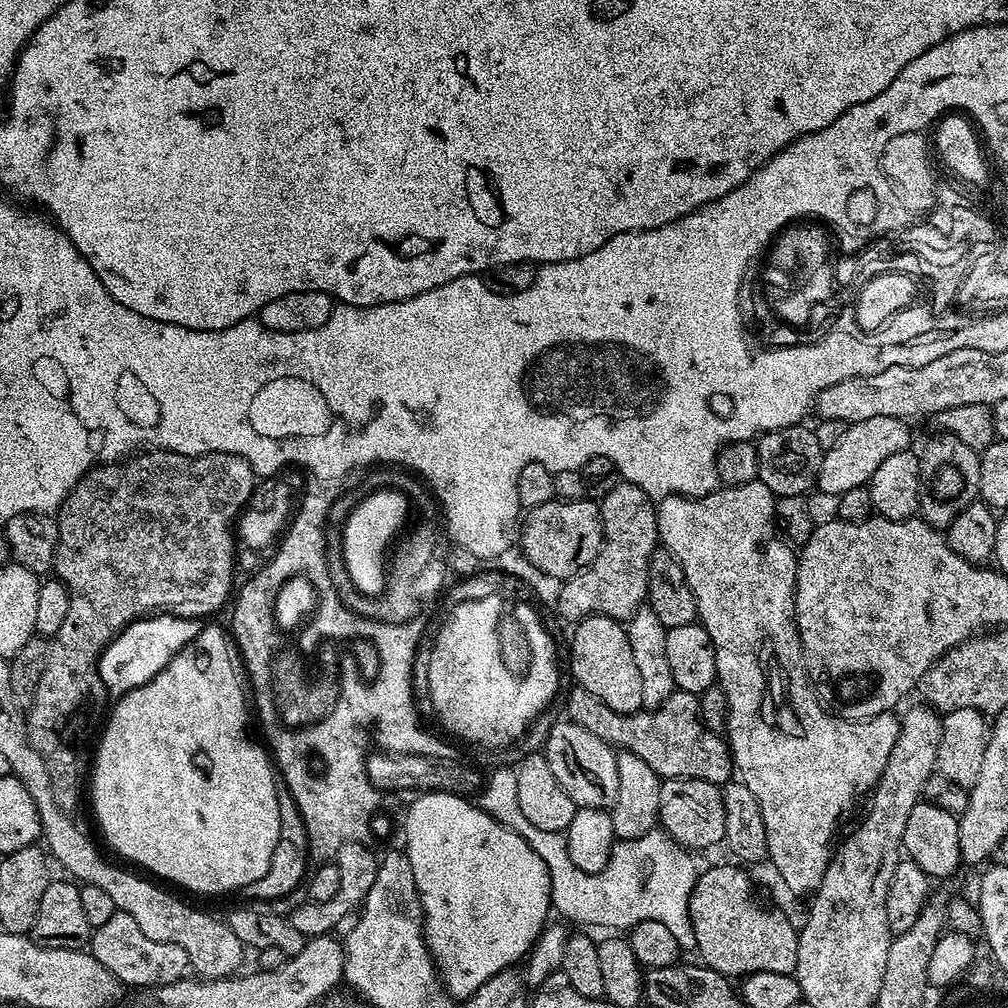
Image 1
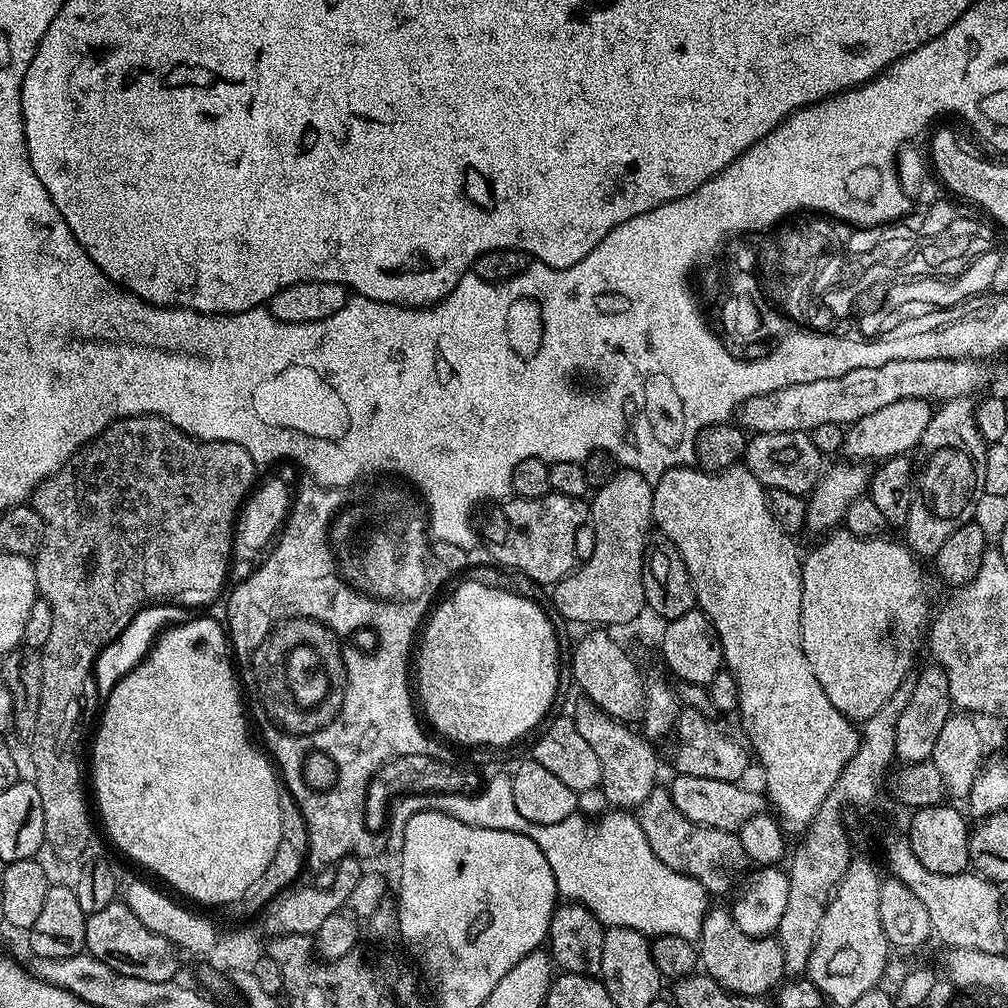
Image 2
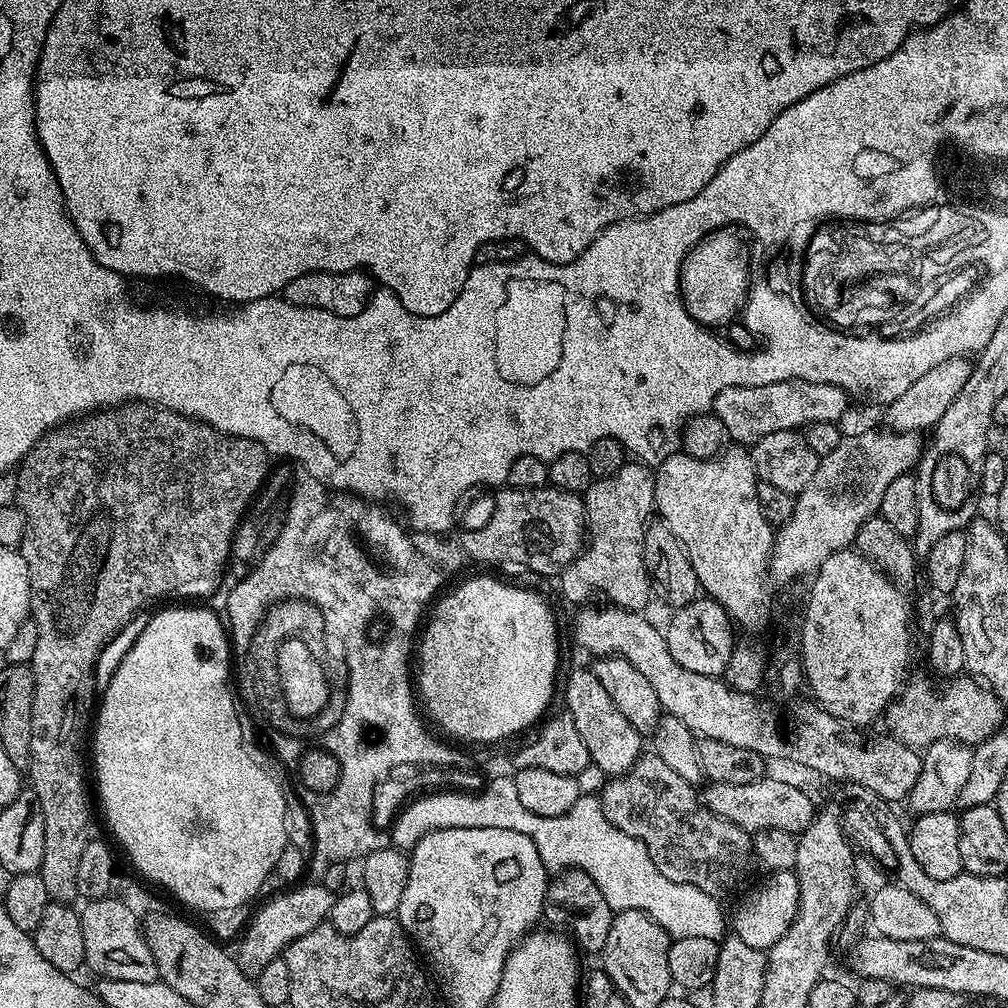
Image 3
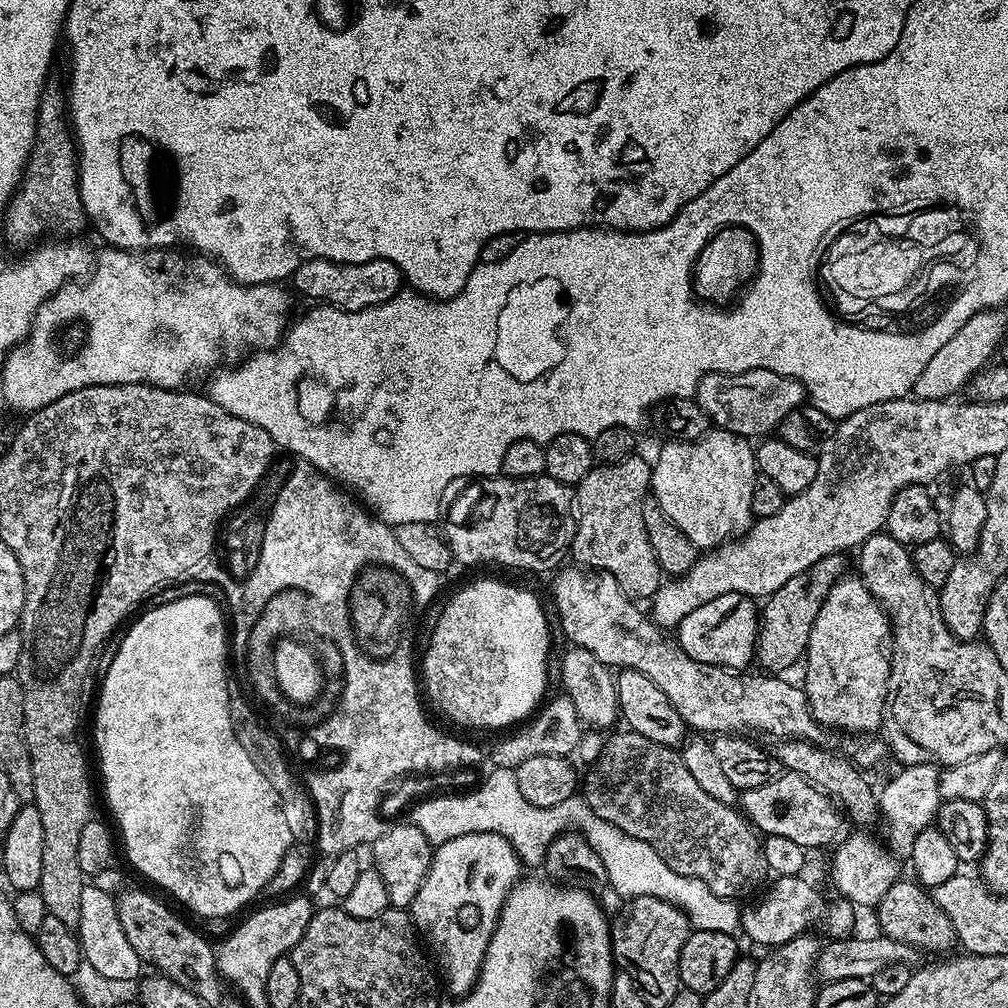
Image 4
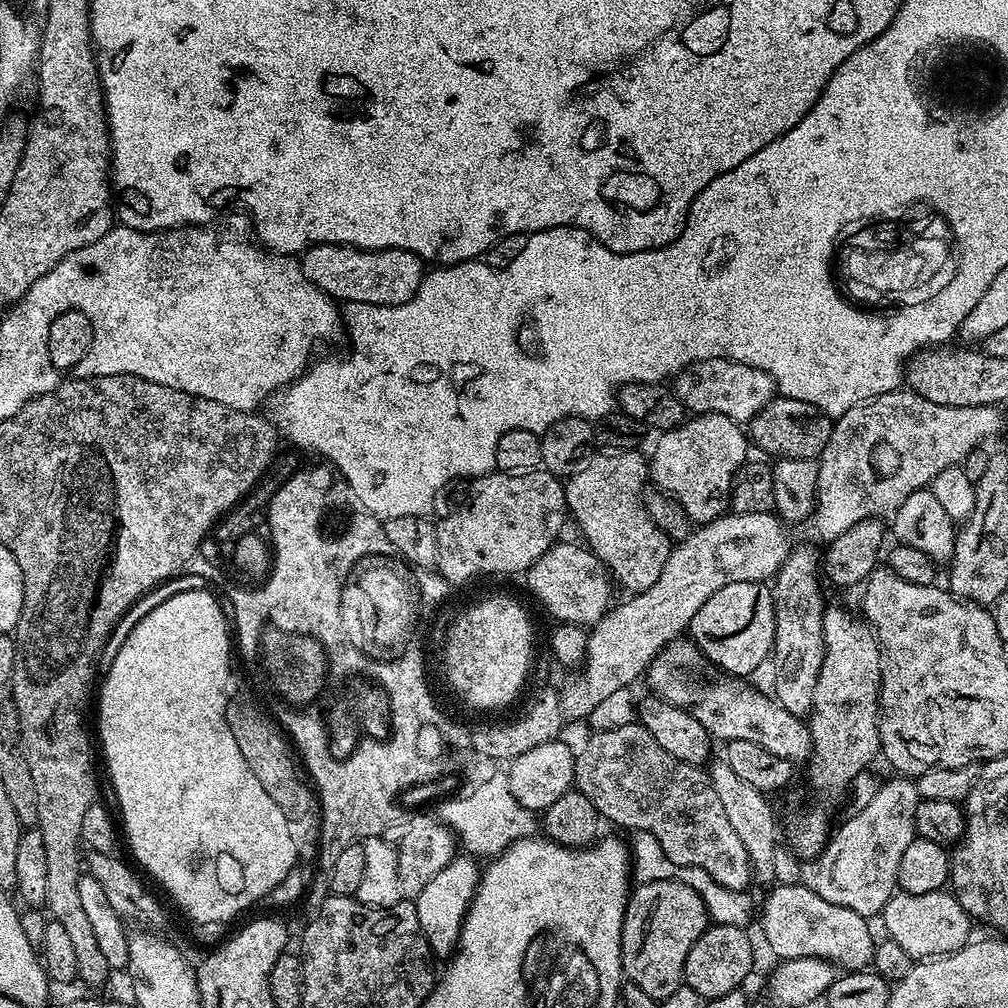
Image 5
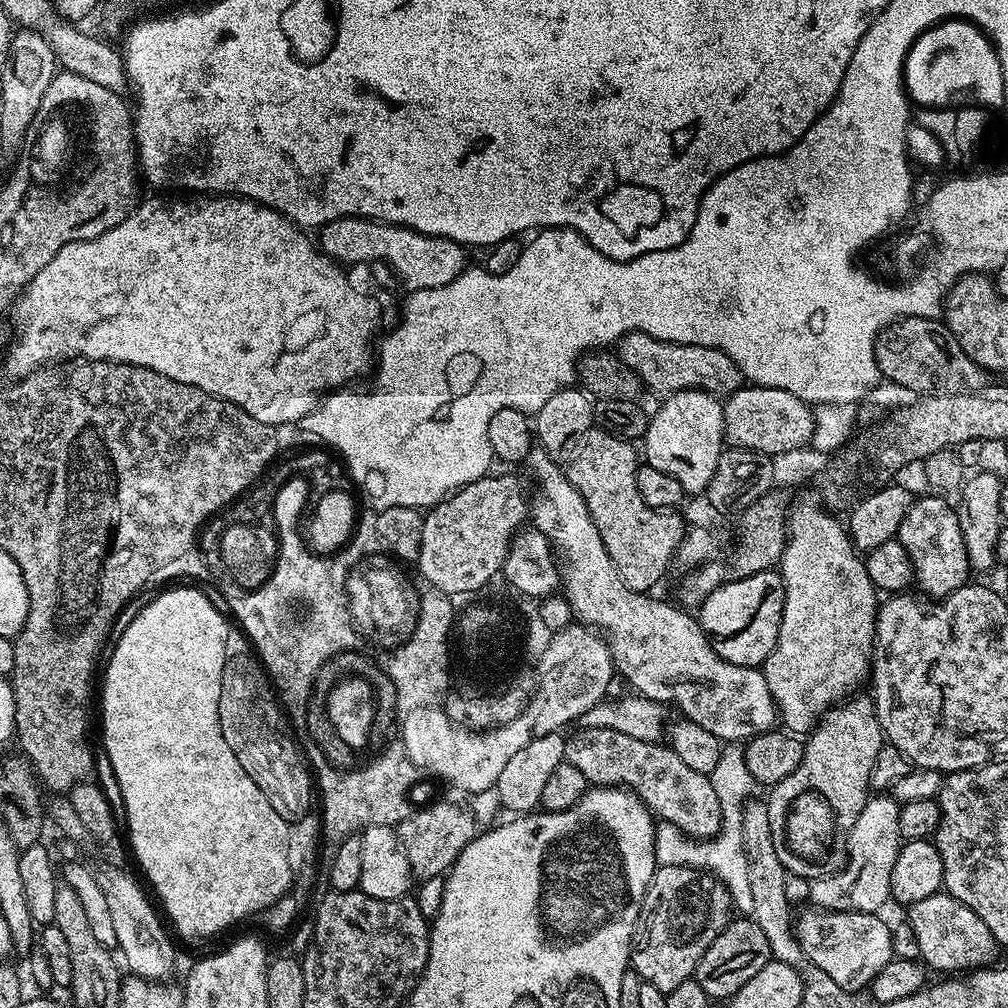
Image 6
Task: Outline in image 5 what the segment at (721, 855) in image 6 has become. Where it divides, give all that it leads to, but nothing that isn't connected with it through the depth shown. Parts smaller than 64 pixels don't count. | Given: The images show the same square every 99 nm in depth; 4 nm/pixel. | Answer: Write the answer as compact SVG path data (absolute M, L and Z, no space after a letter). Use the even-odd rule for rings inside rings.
M633 831L630 838L630 872L637 876L640 884L649 884L655 880L681 880L686 886L693 888L702 898L708 910L708 915L717 924L726 926L738 926L744 928L748 923L753 923L752 900L747 891L732 891L726 886L720 885L702 868L680 867L669 862L662 862L660 844L653 833Z

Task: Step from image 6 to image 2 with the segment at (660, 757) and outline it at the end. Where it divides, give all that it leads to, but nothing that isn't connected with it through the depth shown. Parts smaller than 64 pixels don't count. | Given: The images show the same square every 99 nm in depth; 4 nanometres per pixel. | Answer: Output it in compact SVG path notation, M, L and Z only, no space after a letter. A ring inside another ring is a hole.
M653 789L637 809L636 817L651 849L658 854L658 860L675 872L694 877L711 895L728 891L734 880L747 871L749 858L742 850L739 835L729 829L702 827L690 822L674 806L667 789Z

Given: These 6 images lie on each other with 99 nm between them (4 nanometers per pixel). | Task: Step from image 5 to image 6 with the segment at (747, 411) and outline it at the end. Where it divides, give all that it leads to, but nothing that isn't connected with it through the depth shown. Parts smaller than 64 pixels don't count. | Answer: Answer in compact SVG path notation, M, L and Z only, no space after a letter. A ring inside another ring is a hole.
M630 332L618 344L618 355L644 384L650 393L664 392L671 394L701 388L712 396L727 398L742 387L742 377L738 366L722 350L710 346L690 346L675 344L654 338L645 332ZM620 348L620 349L619 349Z

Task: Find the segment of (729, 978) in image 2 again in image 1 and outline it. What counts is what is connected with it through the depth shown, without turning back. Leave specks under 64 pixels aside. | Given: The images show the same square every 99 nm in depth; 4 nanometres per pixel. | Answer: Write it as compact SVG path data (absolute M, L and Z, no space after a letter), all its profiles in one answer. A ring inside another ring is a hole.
M732 864L705 867L690 894L688 913L699 959L704 967L729 978L745 978L762 971L793 975L798 966L797 925L792 925L786 913L763 908L752 889L751 878L743 872L745 869Z

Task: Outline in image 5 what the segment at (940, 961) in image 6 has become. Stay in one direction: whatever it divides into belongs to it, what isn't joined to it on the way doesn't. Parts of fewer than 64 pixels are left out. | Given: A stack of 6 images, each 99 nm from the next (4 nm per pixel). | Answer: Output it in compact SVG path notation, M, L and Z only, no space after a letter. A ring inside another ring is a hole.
M941 890L930 894L910 894L897 891L896 895L886 902L882 921L887 939L894 940L910 954L913 961L930 960L934 956L944 956L956 952L970 943L973 935L973 921L968 911L961 906L951 891Z

